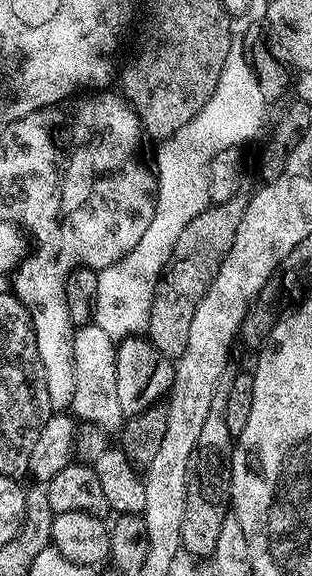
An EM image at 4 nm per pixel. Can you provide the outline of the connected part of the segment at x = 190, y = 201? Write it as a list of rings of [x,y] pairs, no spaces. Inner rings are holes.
[[[230,45],[223,72],[219,72],[219,84],[215,92],[203,104],[203,108],[187,124],[160,143],[155,165],[155,201],[151,224],[131,252],[102,265],[97,276],[97,299],[93,305],[93,322],[107,336],[124,340],[141,336],[149,329],[151,300],[155,300],[157,281],[173,259],[175,243],[183,228],[199,212],[211,204],[209,196],[209,169],[213,157],[224,150],[240,147],[249,142],[261,130],[265,122],[267,103],[259,92],[259,80],[255,80],[253,64],[244,47]]]

